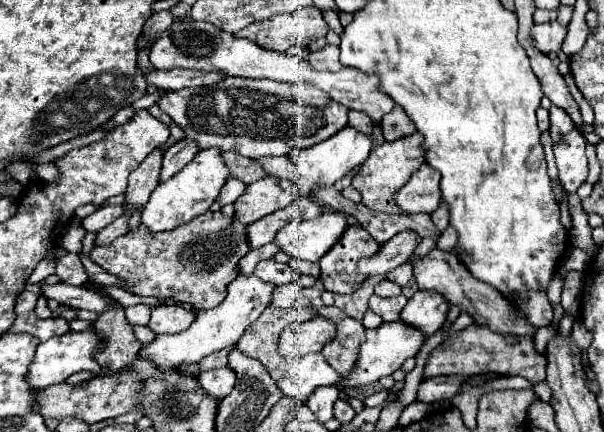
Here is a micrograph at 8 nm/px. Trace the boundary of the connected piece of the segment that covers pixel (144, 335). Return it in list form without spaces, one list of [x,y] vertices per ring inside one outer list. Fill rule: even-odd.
[[[136,325],[136,327],[134,327],[134,333],[136,333],[136,337],[138,337],[138,341],[140,341],[142,347],[150,345],[152,339],[156,339],[156,333],[152,333],[148,327],[140,327],[140,325]]]

